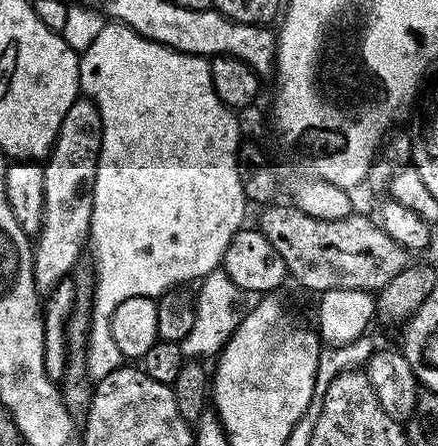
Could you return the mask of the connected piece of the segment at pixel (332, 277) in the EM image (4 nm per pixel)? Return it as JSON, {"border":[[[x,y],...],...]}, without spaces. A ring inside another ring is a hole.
{"border":[[[272,204],[262,211],[263,214],[257,222],[257,229],[262,232],[269,244],[277,248],[281,258],[285,260],[288,275],[292,279],[296,278],[307,290],[322,292],[324,290],[336,290],[337,288],[353,288],[354,290],[369,290],[378,292],[397,276],[409,264],[409,252],[401,248],[395,240],[385,236],[385,232],[375,221],[374,217],[367,218],[359,212],[353,212],[345,220],[317,220],[313,216],[305,216],[298,206],[288,204],[288,206],[279,206]]]}

